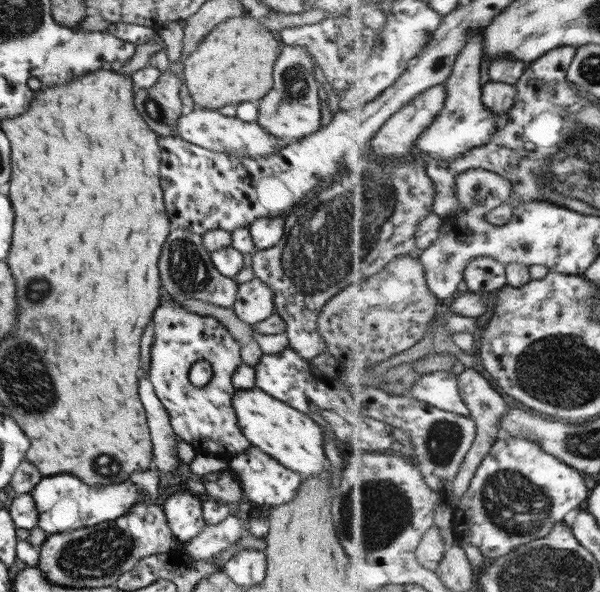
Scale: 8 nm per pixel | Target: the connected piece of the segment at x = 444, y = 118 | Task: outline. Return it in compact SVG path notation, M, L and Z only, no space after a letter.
M471 32L471 39L459 54L454 70L448 77L447 103L434 123L416 140L417 152L431 154L438 160L456 160L468 154L473 148L488 144L492 137L508 121L507 114L500 116L483 101L483 86L480 85L480 64L485 48L482 47L482 32Z

